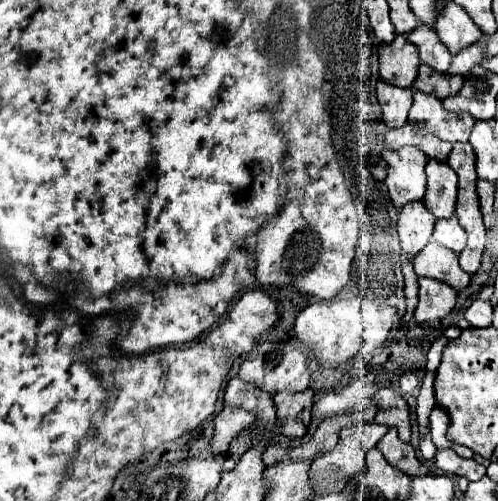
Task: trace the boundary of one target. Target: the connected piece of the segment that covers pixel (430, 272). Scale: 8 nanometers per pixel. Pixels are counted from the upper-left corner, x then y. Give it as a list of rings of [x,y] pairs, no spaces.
[[[429,242],[413,260],[417,276],[429,276],[435,280],[443,280],[449,286],[461,290],[469,284],[471,276],[461,270],[459,258],[453,250],[439,246],[437,242]]]

